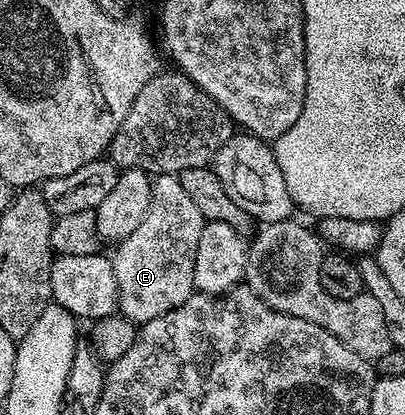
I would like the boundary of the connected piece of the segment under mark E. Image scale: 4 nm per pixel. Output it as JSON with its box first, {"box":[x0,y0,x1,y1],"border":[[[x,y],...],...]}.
{"box":[113,175,204,326],"border":[[[156,175],[151,181],[151,201],[145,218],[133,234],[118,241],[119,248],[113,255],[117,286],[119,287],[118,311],[142,326],[153,318],[181,306],[196,291],[193,266],[197,262],[197,242],[201,242],[204,226],[197,202],[185,194],[178,175]]]}

